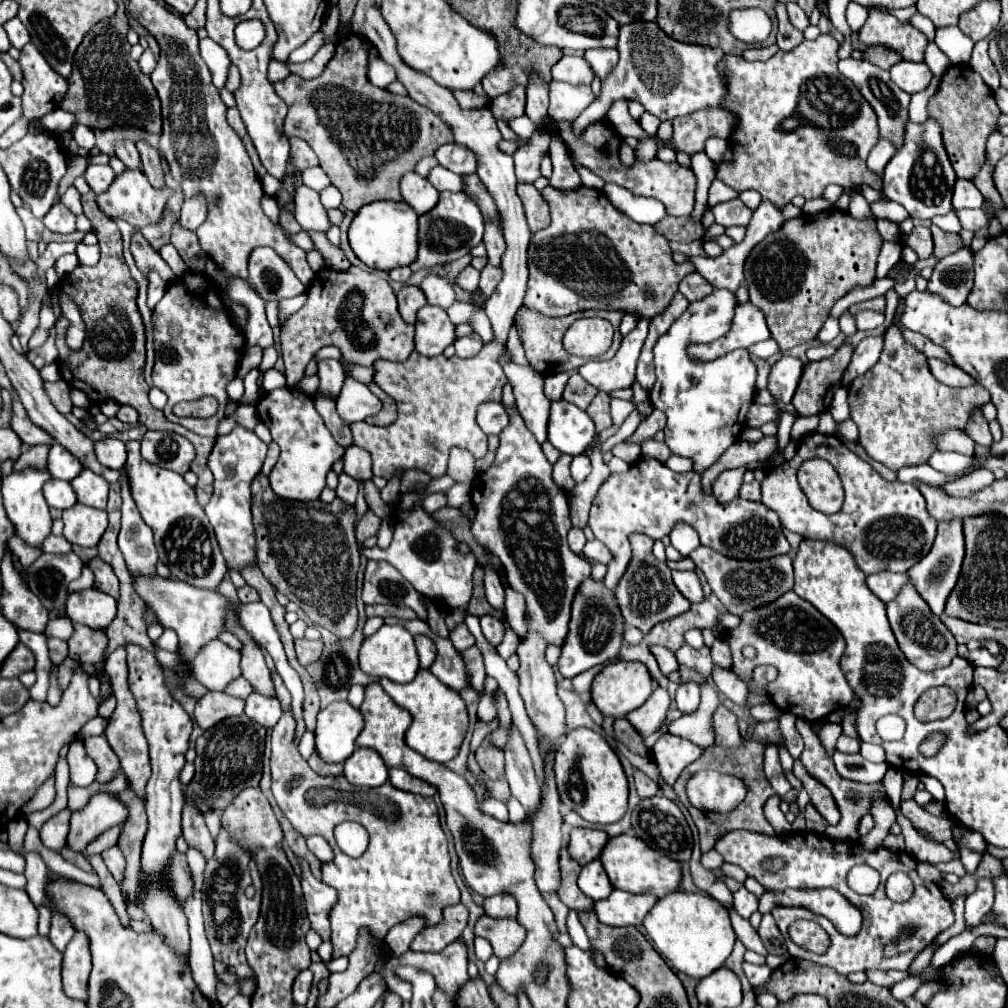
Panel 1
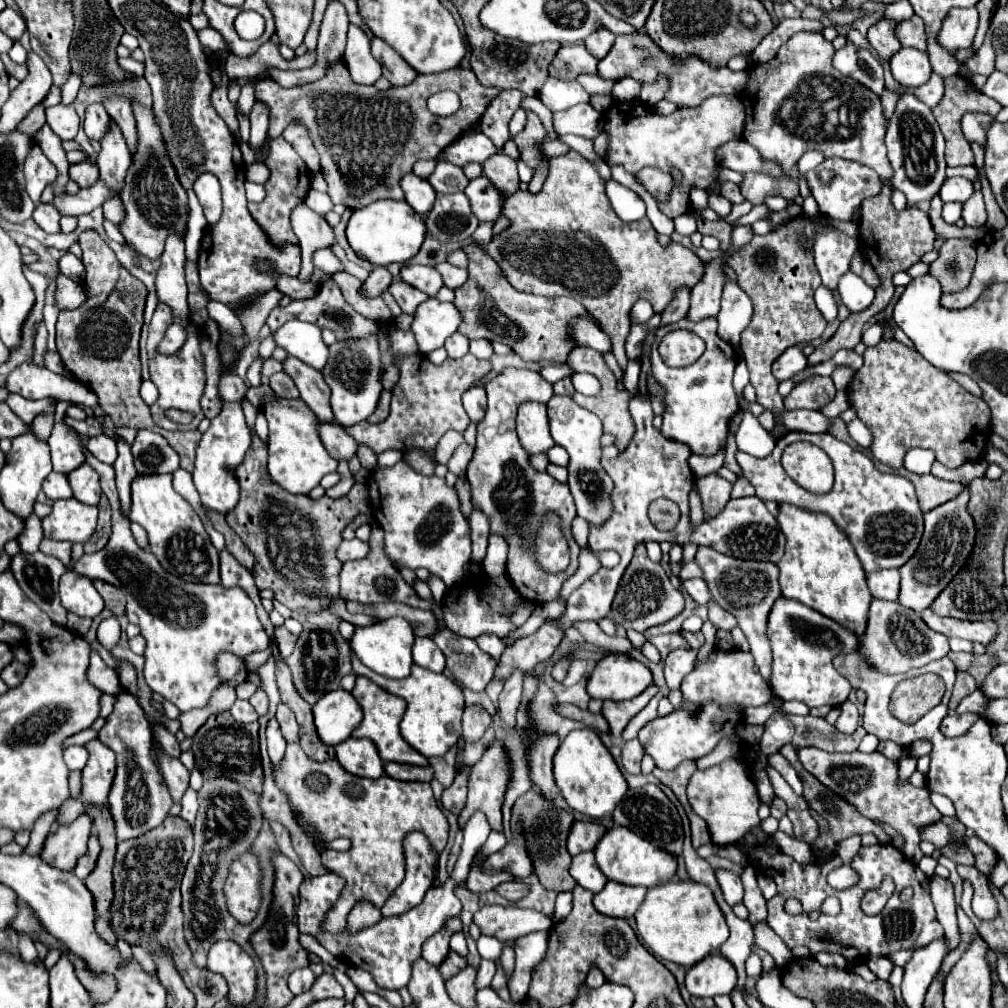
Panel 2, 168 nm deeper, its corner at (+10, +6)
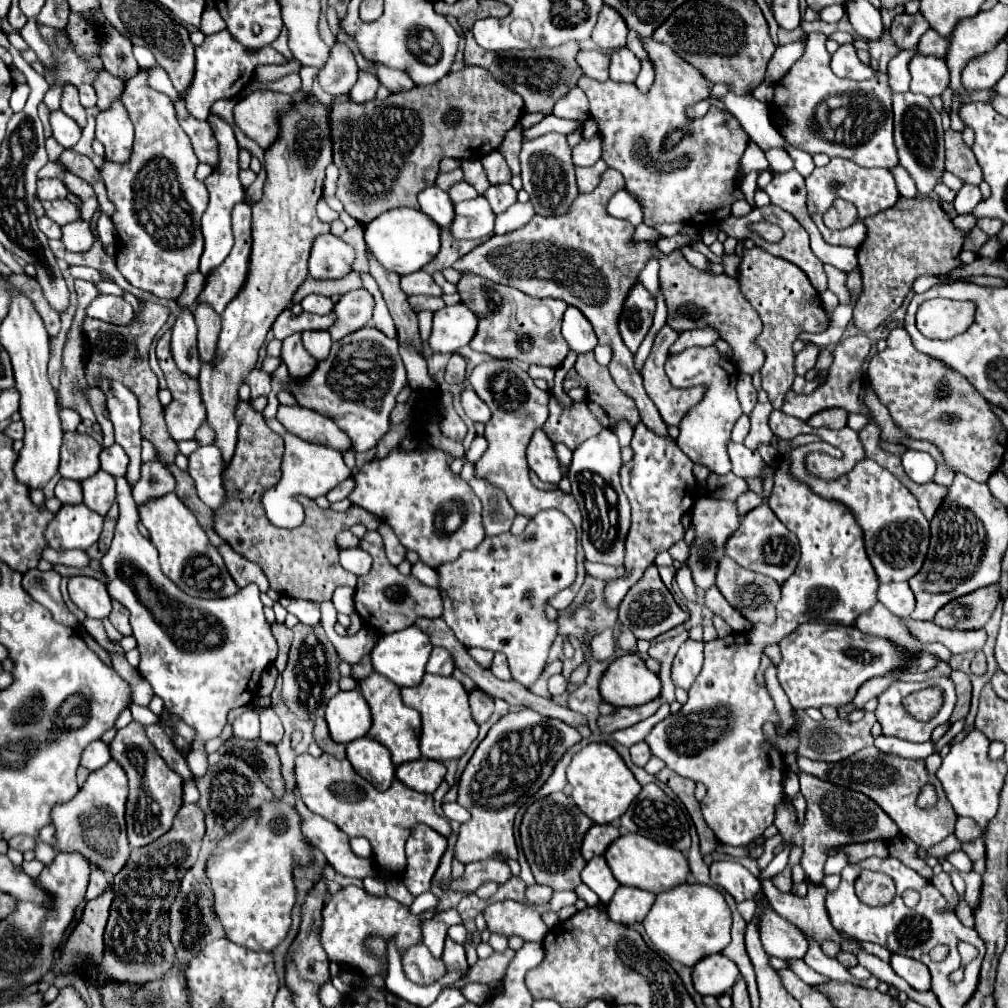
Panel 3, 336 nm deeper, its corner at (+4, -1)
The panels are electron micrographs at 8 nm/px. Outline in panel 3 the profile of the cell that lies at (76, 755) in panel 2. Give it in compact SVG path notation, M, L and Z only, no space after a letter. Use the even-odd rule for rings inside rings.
M95 740L87 750L83 750L81 766L85 766L87 770L97 770L97 768L105 766L109 760L111 760L109 746L103 744L101 740Z

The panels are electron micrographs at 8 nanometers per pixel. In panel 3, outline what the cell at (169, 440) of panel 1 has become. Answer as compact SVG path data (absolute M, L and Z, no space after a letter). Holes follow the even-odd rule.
M159 460L143 462L141 478L133 486L133 498L137 504L159 498L173 490L175 490L175 476L171 476L171 470L163 462Z

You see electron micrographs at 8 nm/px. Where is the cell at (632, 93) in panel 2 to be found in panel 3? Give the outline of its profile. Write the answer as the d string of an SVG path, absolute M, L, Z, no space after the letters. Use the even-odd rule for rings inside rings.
M643 62L643 68L641 68L641 72L639 72L637 80L635 80L635 86L641 92L647 92L653 86L653 82L655 82L655 70L653 70L653 66L649 62Z

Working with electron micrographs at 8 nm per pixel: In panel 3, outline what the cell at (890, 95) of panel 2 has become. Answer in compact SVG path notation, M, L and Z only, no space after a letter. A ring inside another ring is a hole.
M899 52L895 58L891 58L889 62L889 68L887 68L887 76L889 76L889 88L893 94L899 94L899 92L909 92L909 70L907 70L907 64L911 60L915 52Z

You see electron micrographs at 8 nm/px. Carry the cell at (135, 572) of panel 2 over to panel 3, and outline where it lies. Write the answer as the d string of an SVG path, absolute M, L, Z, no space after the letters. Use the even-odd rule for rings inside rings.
M115 478L115 482L119 520L111 548L101 558L101 572L107 578L107 592L111 594L111 598L119 600L131 612L131 628L137 638L137 648L141 652L141 676L151 684L155 696L165 702L165 708L169 712L179 714L185 724L197 730L193 752L187 756L187 764L193 770L193 782L199 782L199 778L207 772L203 742L221 734L227 712L231 708L247 706L253 700L253 696L257 694L261 672L277 658L277 642L271 634L271 626L263 616L263 604L259 600L259 588L255 588L255 584L247 584L229 598L207 600L183 594L183 590L163 574L157 560L157 548L151 544L151 540L143 538L137 528L139 514L137 504L131 496L131 486L125 478Z

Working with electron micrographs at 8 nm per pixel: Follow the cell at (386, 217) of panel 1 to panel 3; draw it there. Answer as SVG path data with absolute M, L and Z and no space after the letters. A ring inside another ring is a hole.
M411 208L387 210L381 216L377 216L371 224L365 226L365 244L385 270L403 276L421 270L437 256L439 226L421 210L411 210Z

